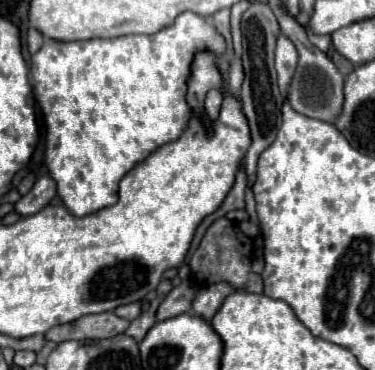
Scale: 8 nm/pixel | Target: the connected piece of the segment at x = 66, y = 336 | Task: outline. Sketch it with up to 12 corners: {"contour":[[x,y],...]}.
{"contour":[[113,312],[51,328],[53,342],[111,338],[129,328]]}

